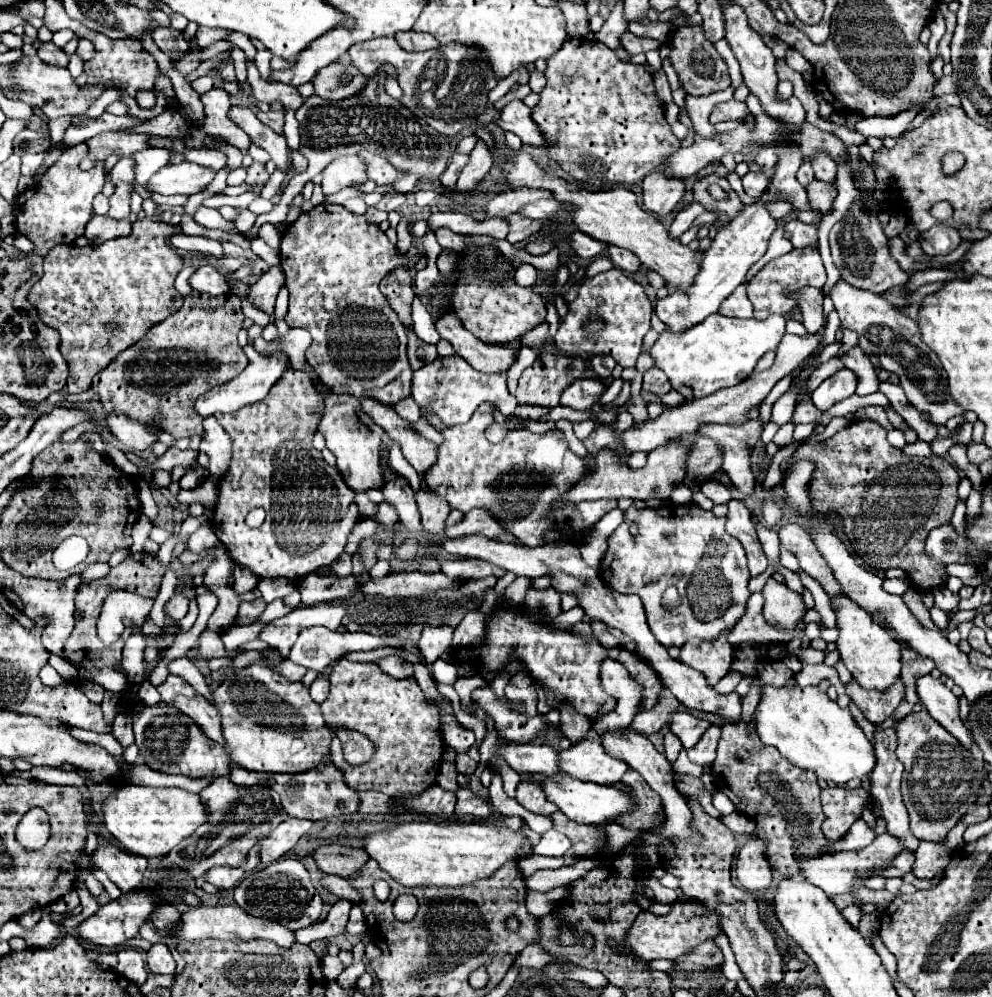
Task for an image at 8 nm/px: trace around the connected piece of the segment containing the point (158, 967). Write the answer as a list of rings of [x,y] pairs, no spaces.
[[[155,943],[147,951],[147,967],[155,975],[173,975],[175,973],[175,959],[171,955],[171,949],[163,943]]]

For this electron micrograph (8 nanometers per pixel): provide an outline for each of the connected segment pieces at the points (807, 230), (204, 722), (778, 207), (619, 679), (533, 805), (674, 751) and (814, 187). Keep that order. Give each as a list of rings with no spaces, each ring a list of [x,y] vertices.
[[[789,221],[785,225],[785,231],[791,235],[791,243],[793,247],[807,247],[817,243],[817,227],[815,225],[807,225],[803,221]]]
[[[199,693],[195,697],[177,695],[177,699],[173,701],[173,707],[179,709],[179,711],[183,711],[199,727],[203,727],[205,729],[205,735],[209,739],[213,739],[217,743],[225,743],[223,741],[223,735],[221,735],[221,717],[219,717],[219,711],[203,695],[199,695]]]
[[[782,201],[767,205],[767,210],[773,215],[775,220],[783,218],[783,215],[787,215],[787,213],[791,213],[791,209],[793,209],[793,205]]]
[[[607,658],[601,661],[601,685],[617,699],[617,709],[595,723],[595,733],[603,735],[617,729],[627,729],[639,711],[639,687],[620,662]]]
[[[521,783],[517,785],[517,797],[515,797],[525,809],[533,811],[533,813],[541,813],[541,815],[551,815],[557,811],[557,807],[553,807],[553,803],[549,803],[545,799],[545,791],[541,791],[541,787],[537,787],[537,783]]]
[[[665,733],[665,757],[673,763],[681,751],[681,741],[673,733]]]
[[[813,179],[807,185],[807,193],[809,193],[809,205],[821,213],[827,213],[831,209],[833,199],[837,197],[837,187],[835,187],[835,183],[825,183],[825,181]]]

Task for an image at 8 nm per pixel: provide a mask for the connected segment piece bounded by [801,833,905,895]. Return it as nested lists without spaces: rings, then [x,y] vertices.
[[[877,835],[873,839],[871,845],[859,849],[859,851],[841,851],[841,853],[827,853],[823,857],[815,857],[815,859],[805,859],[801,861],[801,869],[803,869],[803,877],[807,877],[807,881],[815,887],[821,887],[827,895],[839,895],[839,893],[849,893],[851,889],[855,889],[857,885],[861,885],[861,881],[879,875],[885,867],[889,867],[889,863],[905,849],[901,841],[897,839],[883,839],[883,837],[893,837],[893,835]]]

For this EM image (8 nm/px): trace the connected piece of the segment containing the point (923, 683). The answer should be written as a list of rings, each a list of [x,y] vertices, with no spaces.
[[[925,675],[917,681],[917,693],[929,715],[943,725],[967,751],[971,751],[971,733],[959,717],[959,699],[931,675]]]

